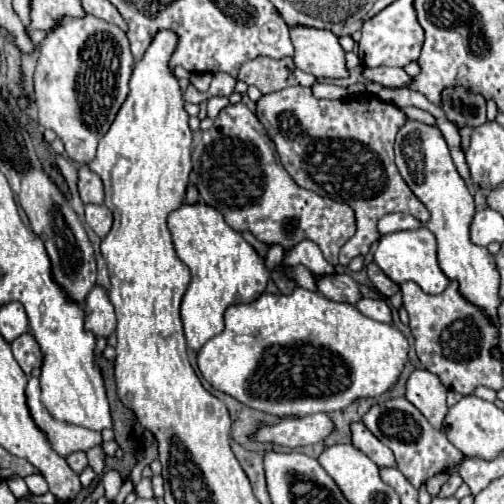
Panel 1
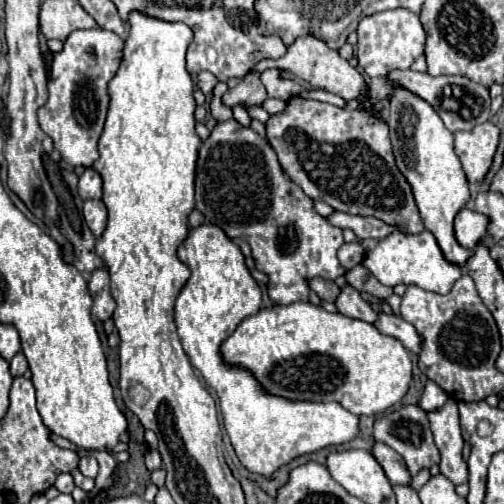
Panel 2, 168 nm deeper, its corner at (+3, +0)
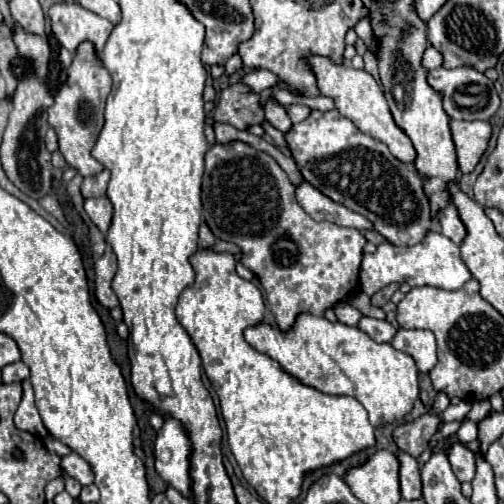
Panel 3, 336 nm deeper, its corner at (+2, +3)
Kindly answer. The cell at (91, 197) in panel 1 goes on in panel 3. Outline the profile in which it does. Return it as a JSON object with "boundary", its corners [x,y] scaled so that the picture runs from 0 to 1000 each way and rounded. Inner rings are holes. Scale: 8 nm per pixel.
{"boundary":[[[206,335],[198,339],[194,347],[183,347],[183,351],[167,351],[163,359],[163,387],[175,395],[175,391],[198,391],[210,383],[210,367],[214,367],[214,355],[218,355],[218,339]]]}

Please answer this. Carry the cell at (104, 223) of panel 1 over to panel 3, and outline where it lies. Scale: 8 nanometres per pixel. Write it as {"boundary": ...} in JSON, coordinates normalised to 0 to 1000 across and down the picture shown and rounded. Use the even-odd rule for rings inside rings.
{"boundary":[[[183,391],[167,401],[167,415],[175,423],[175,431],[183,435],[183,442],[210,462],[218,450],[218,435],[222,435],[222,403],[214,391]]]}

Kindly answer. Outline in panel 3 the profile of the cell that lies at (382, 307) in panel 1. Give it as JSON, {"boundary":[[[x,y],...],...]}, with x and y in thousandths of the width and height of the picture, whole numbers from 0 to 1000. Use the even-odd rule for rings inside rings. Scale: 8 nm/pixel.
{"boundary":[[[794,649],[778,673],[778,685],[802,700],[813,700],[825,716],[825,728],[841,740],[865,724],[865,677],[845,653]]]}

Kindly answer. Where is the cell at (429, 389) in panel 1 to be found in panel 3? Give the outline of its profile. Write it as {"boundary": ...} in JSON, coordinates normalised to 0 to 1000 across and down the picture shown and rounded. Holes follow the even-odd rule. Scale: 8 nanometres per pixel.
{"boundary":[[[913,875],[885,879],[881,899],[889,899],[889,915],[897,923],[897,935],[913,958],[937,954],[940,946],[940,899],[925,891]]]}

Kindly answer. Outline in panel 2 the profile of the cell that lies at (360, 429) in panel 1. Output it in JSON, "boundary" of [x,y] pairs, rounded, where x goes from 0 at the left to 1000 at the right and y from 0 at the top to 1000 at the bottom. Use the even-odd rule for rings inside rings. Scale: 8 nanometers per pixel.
{"boundary":[[[748,877],[736,897],[748,909],[748,917],[760,925],[760,933],[764,933],[768,948],[776,952],[776,960],[796,960],[796,964],[815,960],[815,940],[804,925],[804,913],[780,889],[772,889],[760,877]]]}

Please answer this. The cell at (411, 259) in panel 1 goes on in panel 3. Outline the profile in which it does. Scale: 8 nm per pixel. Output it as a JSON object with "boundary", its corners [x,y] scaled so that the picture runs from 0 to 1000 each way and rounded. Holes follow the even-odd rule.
{"boundary":[[[865,454],[849,458],[841,478],[833,478],[821,490],[790,490],[774,478],[762,478],[750,486],[742,502],[722,506],[714,526],[714,562],[722,569],[722,581],[734,589],[750,573],[774,562],[810,562],[813,569],[853,565],[853,569],[901,577],[901,573],[913,573],[929,554],[937,554],[937,546],[913,510],[913,490]]]}

